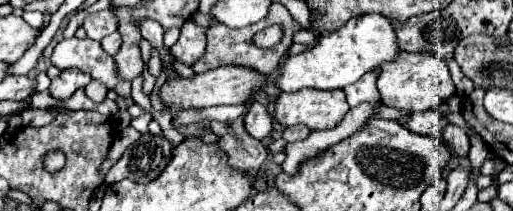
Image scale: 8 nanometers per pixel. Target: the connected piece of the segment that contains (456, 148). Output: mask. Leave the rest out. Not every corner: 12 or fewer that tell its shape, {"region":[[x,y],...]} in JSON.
{"region":[[448,124],[440,136],[456,156],[466,156],[470,140],[462,128]]}

